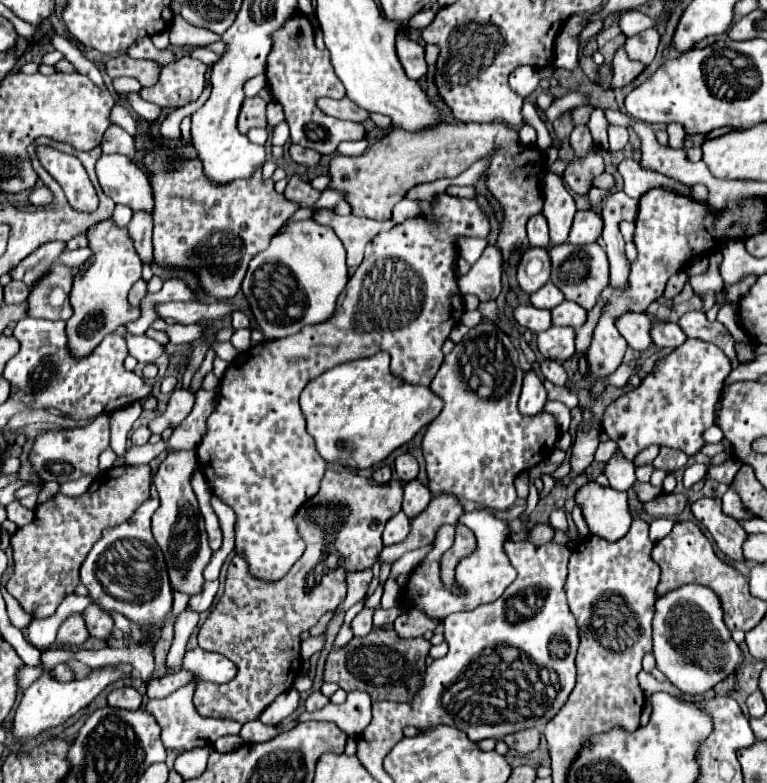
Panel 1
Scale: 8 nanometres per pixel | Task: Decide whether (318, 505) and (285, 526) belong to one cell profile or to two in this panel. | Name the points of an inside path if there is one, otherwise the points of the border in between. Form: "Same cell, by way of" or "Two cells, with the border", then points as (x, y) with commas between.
Two cells, with the border (306, 546), (302, 534), (298, 531), (296, 515), (300, 507), (303, 507), (313, 496), (317, 495), (323, 478)

